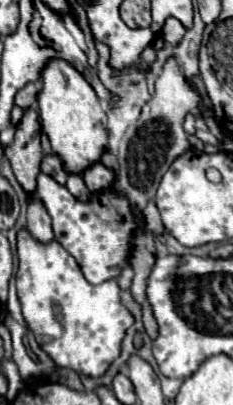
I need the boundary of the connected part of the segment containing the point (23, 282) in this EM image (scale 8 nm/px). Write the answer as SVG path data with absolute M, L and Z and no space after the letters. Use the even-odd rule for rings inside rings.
M25 229L17 233L17 257L17 295L23 317L35 333L37 343L59 367L69 367L89 377L103 375L111 361L119 357L123 335L133 323L133 317L121 305L117 281L111 279L101 285L91 285L83 277L77 261L57 241L43 245Z

